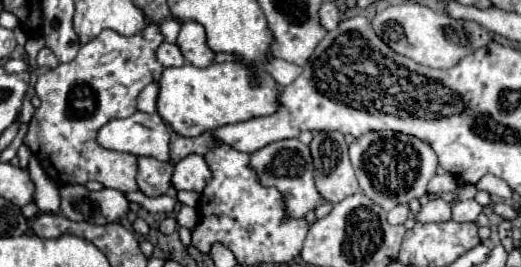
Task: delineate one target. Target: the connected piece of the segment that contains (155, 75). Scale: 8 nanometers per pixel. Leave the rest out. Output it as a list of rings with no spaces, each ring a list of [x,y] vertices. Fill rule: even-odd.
[[[147,24],[143,28],[143,32],[137,32],[135,36],[119,36],[117,32],[103,30],[95,40],[91,40],[91,42],[87,42],[79,48],[79,54],[75,56],[75,60],[71,60],[67,64],[59,64],[57,68],[51,68],[51,70],[47,70],[45,74],[39,76],[39,80],[35,84],[35,90],[37,90],[37,96],[41,98],[41,106],[37,108],[35,116],[29,122],[25,144],[35,154],[35,158],[41,162],[43,170],[47,172],[47,176],[51,180],[55,180],[57,184],[85,184],[91,178],[95,178],[105,188],[113,188],[113,190],[119,190],[119,192],[133,192],[133,190],[139,188],[137,180],[135,180],[137,158],[133,154],[111,152],[111,150],[101,148],[95,142],[95,136],[97,136],[97,130],[103,124],[107,124],[109,120],[127,118],[127,116],[137,112],[135,104],[137,104],[139,92],[149,82],[161,78],[163,66],[157,62],[155,52],[157,52],[159,44],[163,44],[163,40],[165,38],[161,34],[159,24]],[[107,54],[115,54],[115,58],[111,62],[103,64],[101,56],[107,56]]]

